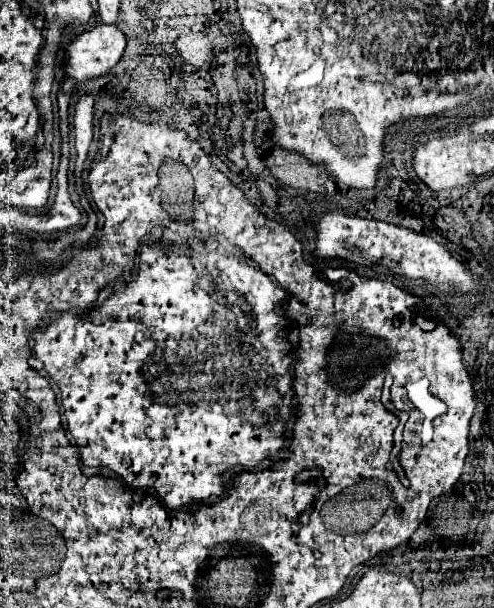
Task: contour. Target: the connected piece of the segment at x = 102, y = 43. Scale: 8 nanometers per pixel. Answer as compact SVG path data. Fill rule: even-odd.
M98 24L74 36L66 46L64 70L74 80L94 80L118 64L126 38L116 24Z

